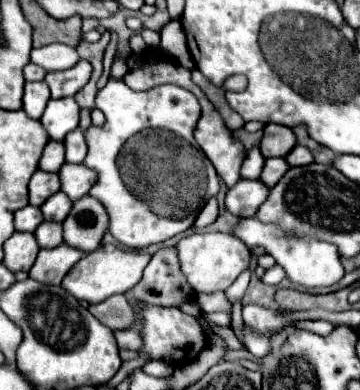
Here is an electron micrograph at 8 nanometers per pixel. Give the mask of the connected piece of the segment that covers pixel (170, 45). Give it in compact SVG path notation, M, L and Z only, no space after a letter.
M170 20L164 28L162 28L162 44L160 48L168 54L174 54L174 60L180 62L184 68L192 70L194 68L194 62L192 62L192 56L188 52L188 46L186 46L186 36L184 36L184 30L182 30L182 24L180 20Z

